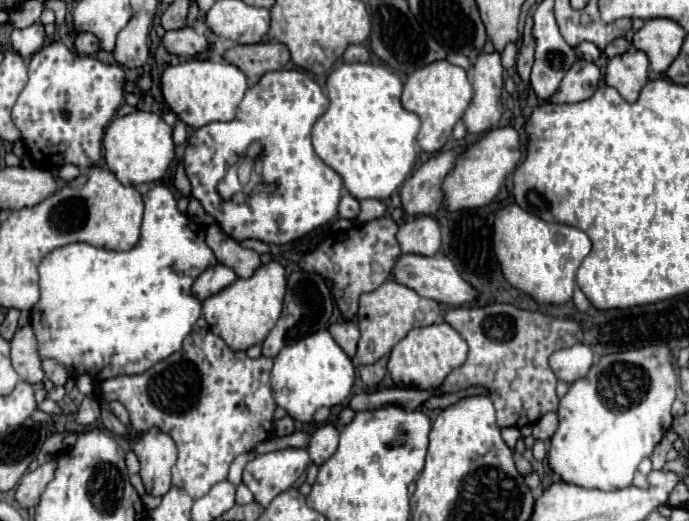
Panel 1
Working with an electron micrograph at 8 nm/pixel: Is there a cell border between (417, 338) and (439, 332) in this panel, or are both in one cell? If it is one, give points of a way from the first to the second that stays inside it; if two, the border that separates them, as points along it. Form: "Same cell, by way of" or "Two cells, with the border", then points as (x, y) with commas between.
Same cell, by way of (428, 337)

